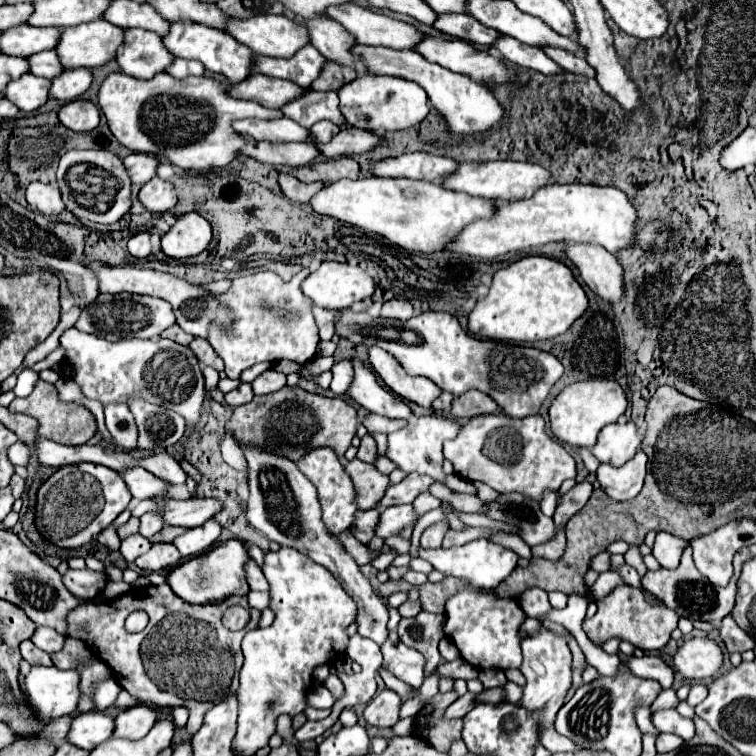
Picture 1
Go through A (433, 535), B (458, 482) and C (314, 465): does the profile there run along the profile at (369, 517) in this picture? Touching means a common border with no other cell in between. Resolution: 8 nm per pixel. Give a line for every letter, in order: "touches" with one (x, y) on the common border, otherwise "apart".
A: apart
B: apart
C: touches (353, 519)

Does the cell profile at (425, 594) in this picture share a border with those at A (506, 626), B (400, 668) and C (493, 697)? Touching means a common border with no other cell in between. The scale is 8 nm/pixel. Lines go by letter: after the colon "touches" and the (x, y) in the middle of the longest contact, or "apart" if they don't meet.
A: touches (455, 590)
B: apart
C: apart

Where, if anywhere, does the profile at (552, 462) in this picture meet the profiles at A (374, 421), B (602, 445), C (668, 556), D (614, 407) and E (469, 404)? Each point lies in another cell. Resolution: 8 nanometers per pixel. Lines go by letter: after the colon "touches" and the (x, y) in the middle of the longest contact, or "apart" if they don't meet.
A: apart
B: apart
C: apart
D: touches (561, 442)
E: touches (480, 414)

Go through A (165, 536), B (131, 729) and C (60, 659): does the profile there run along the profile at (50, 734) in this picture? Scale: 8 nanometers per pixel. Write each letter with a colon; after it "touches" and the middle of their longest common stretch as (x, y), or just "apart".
A: apart
B: apart
C: apart

